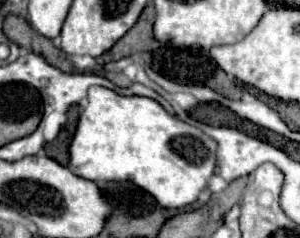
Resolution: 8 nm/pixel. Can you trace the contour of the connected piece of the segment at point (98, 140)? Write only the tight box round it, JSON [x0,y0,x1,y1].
[69,86,217,208]

